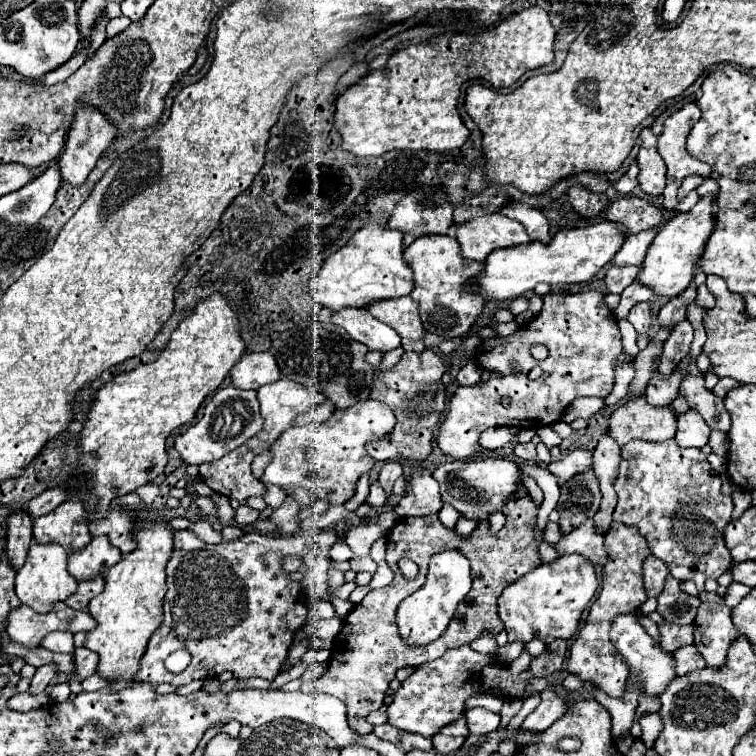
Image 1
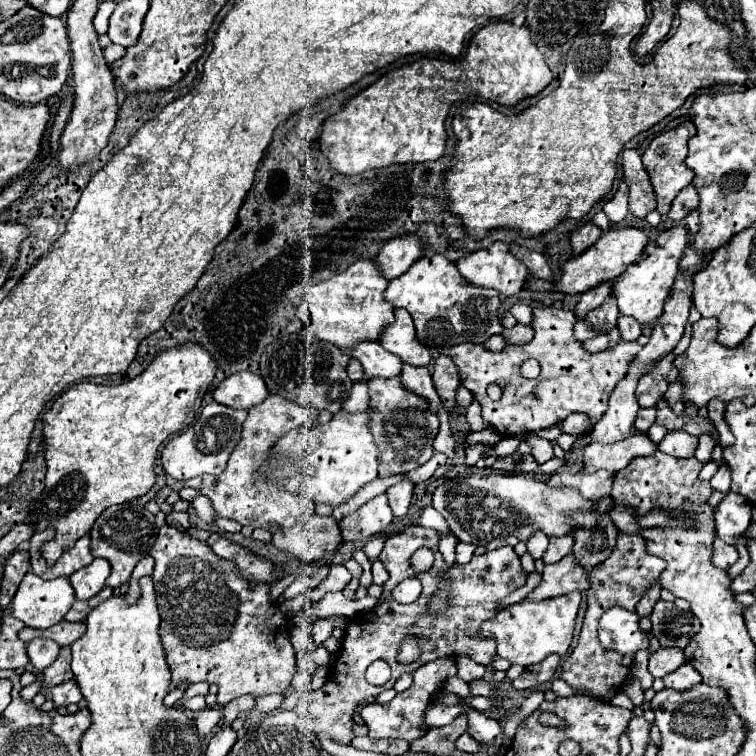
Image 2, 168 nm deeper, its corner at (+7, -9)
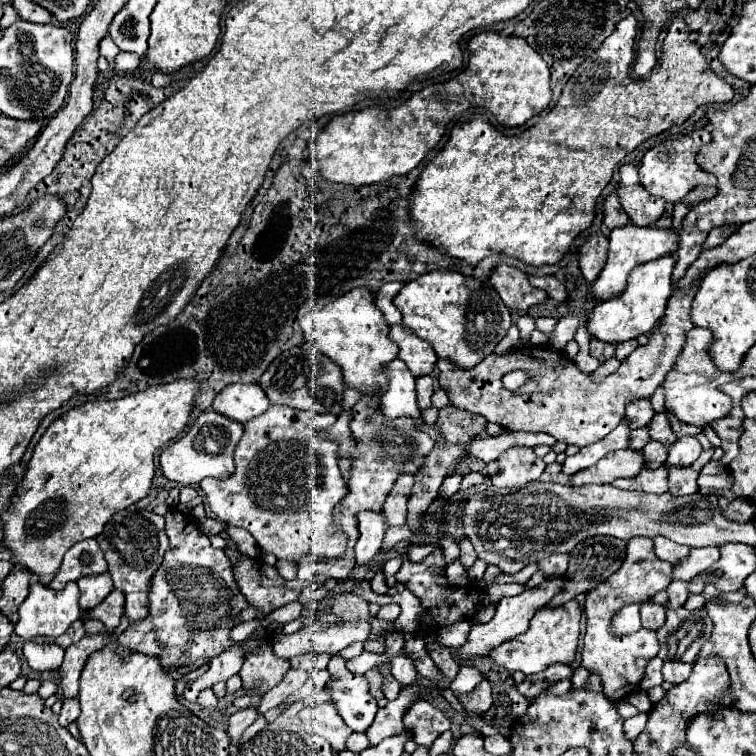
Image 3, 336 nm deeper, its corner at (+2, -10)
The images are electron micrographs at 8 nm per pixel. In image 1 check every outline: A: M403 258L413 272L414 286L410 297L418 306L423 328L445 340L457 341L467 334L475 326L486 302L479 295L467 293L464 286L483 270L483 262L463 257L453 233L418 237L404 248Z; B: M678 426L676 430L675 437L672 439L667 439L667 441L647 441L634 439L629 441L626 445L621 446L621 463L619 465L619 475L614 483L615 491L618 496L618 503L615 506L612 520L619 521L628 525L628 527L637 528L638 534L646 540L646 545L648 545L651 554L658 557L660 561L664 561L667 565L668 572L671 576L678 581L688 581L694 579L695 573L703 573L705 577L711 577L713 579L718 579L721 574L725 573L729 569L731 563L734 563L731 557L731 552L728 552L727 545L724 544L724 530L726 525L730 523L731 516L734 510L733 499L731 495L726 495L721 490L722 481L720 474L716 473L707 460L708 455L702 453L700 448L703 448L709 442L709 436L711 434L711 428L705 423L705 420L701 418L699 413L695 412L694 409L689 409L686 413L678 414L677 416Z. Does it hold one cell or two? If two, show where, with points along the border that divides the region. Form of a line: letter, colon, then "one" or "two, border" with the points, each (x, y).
A: one
B: two, border (674, 438), (681, 446), (699, 448)

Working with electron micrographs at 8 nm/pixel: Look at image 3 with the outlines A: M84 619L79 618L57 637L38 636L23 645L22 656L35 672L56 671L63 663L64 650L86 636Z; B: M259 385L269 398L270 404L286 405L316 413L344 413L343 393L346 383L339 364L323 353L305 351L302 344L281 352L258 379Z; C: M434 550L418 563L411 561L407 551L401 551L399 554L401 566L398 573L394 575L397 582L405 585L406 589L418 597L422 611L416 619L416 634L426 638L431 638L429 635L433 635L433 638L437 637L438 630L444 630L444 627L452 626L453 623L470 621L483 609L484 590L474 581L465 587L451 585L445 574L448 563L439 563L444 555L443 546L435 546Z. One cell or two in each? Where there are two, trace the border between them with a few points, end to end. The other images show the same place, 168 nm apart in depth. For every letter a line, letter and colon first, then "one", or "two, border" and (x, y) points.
A: two, border (31, 641), (37, 643), (54, 642), (64, 649)
B: one
C: one

